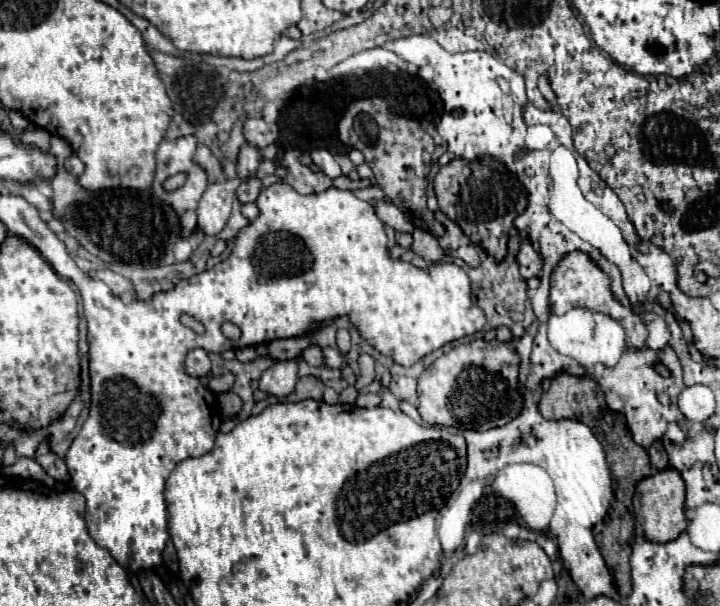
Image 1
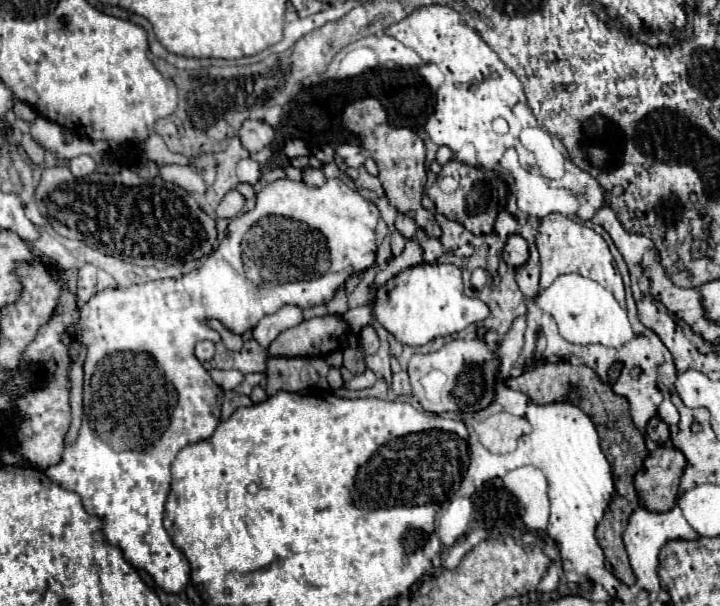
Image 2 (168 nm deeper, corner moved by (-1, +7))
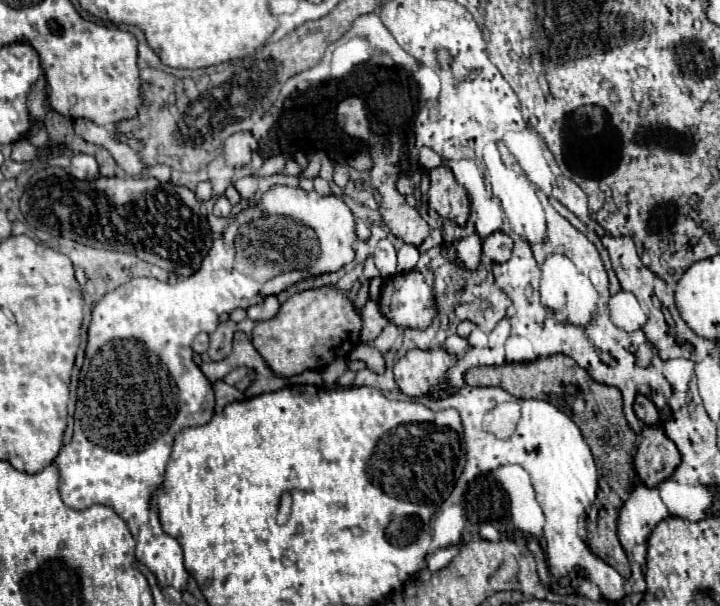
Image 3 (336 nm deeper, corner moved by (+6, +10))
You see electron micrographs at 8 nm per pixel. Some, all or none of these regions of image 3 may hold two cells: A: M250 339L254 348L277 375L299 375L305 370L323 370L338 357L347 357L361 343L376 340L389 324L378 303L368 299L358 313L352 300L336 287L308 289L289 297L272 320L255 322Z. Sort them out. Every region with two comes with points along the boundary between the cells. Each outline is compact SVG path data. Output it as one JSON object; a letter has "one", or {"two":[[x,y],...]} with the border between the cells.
{"A":{"two":[[361,313],[361,327],[359,330],[361,342]]}}

